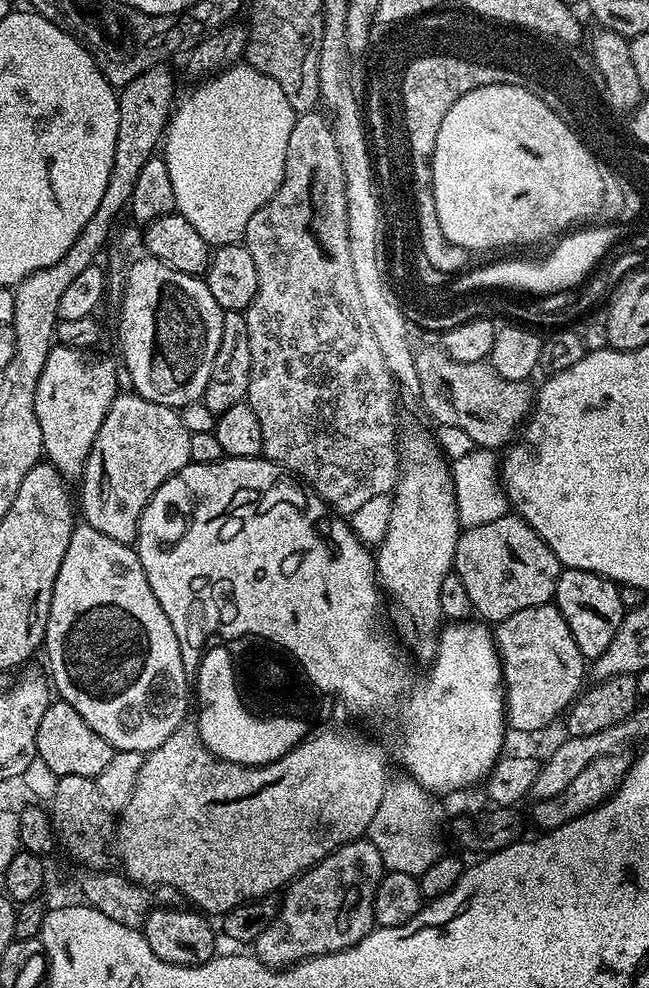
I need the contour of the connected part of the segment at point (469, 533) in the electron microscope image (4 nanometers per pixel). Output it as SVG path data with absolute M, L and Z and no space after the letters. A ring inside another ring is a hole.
M507 514L485 525L464 528L456 543L454 575L462 578L472 611L484 622L499 622L510 618L510 614L518 614L518 610L549 603L555 597L561 571L560 559L552 553L550 546L546 546L539 534L515 514Z

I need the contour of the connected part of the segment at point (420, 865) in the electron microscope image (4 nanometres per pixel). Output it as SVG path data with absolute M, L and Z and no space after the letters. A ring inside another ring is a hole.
M402 776L398 780L396 778L391 779L383 788L377 813L370 820L370 826L367 827L365 835L371 844L375 846L375 849L378 850L385 871L410 874L418 878L442 854L442 848L440 848L438 840L438 830L442 824L442 819L446 816L446 806L439 800L441 800L439 797L425 791L419 783L406 776Z

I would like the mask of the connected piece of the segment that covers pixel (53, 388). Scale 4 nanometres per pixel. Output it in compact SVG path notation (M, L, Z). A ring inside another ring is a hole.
M53 345L35 390L35 413L42 429L45 459L69 482L79 481L84 475L84 462L119 391L113 360L98 353Z

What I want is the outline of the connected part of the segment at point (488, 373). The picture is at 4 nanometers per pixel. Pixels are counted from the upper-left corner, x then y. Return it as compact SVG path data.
M433 346L433 348L419 348L415 349L415 368L418 378L418 396L424 403L424 408L435 419L435 423L445 424L446 426L458 426L464 433L467 433L467 437L472 438L477 449L491 449L500 450L500 447L511 445L514 437L521 431L522 425L527 421L532 406L534 403L534 388L531 388L531 383L528 380L511 380L510 378L502 378L502 374L498 374L492 369L491 363L488 362L458 362L454 358L450 358L444 353L444 349L439 346Z

